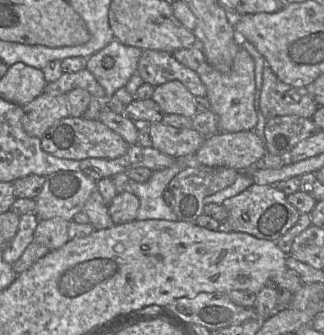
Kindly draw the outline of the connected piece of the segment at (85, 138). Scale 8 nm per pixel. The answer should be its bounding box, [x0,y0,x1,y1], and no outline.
[40,116,129,160]

